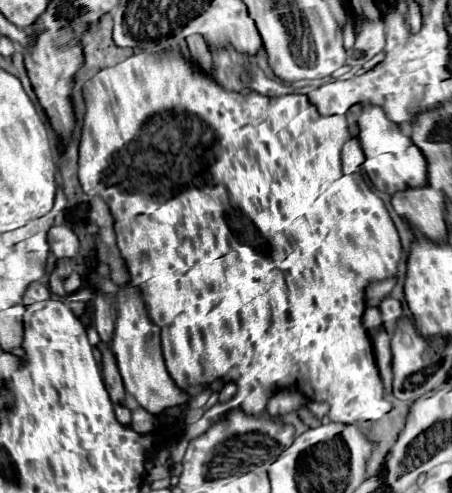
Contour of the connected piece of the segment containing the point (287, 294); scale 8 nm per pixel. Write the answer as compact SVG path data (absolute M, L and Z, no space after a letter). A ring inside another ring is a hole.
M180 52L134 54L112 68L100 70L84 84L82 92L86 100L86 116L84 116L82 138L80 138L78 180L82 184L82 190L86 194L100 196L108 204L114 216L118 248L122 258L126 260L130 272L130 284L138 288L148 318L162 330L162 350L172 380L178 386L196 386L196 384L210 384L218 378L224 378L226 382L236 382L238 386L238 392L230 401L206 410L197 422L185 425L182 434L169 443L168 450L171 460L175 463L175 475L178 476L182 471L181 463L191 439L202 435L211 424L216 423L233 409L240 409L252 416L262 416L268 398L278 388L294 386L308 400L328 402L330 404L328 418L332 422L344 422L344 424L358 424L364 420L374 422L380 420L384 414L388 414L392 410L392 404L382 398L384 388L376 368L372 342L362 326L364 288L374 280L386 280L394 276L398 260L402 256L402 246L384 202L366 186L362 176L356 173L340 177L342 174L340 150L344 142L350 140L346 118L320 116L318 110L308 102L304 94L268 98L268 96L260 96L258 92L244 96L240 92L224 90L218 82L214 82L200 68L196 68L194 62L188 60L188 56ZM222 300L226 300L226 312L212 312Z

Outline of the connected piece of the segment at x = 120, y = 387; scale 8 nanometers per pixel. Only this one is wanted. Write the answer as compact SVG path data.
M100 344L100 352L102 352L102 362L104 362L104 382L106 382L106 390L110 394L112 404L122 404L126 406L126 390L116 366L116 358L110 350L110 346Z

